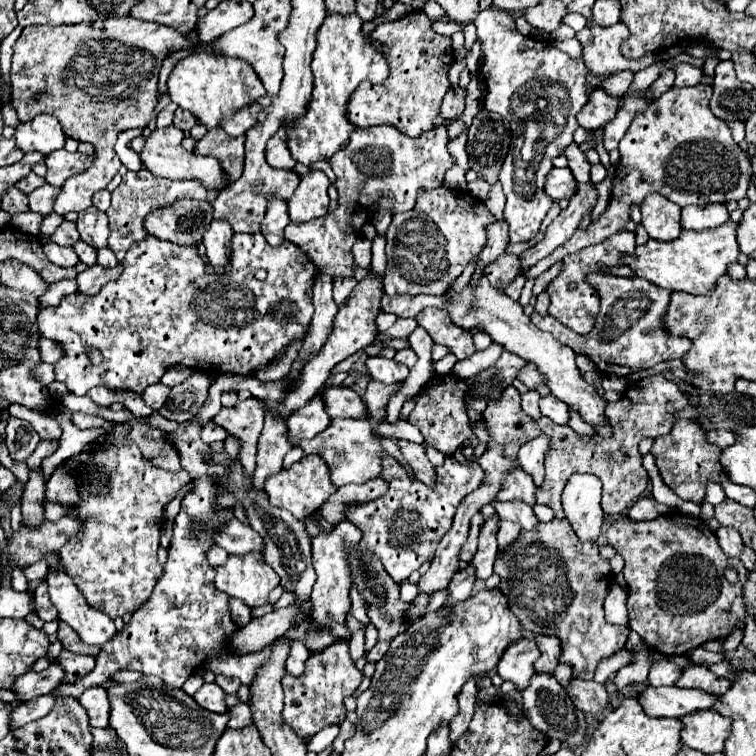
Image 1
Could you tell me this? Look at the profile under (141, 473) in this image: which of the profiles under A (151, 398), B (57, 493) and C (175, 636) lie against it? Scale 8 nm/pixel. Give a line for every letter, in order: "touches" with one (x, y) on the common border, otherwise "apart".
A: apart
B: touches (76, 488)
C: touches (152, 591)

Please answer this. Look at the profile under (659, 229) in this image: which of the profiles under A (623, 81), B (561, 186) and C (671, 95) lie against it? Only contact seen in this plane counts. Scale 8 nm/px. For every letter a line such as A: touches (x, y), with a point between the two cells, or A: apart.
A: apart
B: apart
C: touches (663, 196)

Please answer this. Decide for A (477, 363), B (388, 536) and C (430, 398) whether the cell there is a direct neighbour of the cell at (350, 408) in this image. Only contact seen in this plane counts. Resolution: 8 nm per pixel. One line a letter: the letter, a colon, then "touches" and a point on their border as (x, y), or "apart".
A: apart
B: apart
C: apart

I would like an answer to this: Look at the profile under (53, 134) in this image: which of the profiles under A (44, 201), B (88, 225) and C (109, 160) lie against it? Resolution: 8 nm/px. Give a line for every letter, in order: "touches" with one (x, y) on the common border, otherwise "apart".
A: apart
B: apart
C: touches (50, 115)

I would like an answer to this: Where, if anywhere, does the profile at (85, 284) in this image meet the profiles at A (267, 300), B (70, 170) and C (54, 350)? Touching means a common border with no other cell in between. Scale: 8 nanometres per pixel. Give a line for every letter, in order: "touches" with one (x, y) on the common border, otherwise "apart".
A: touches (104, 284)
B: apart
C: apart

